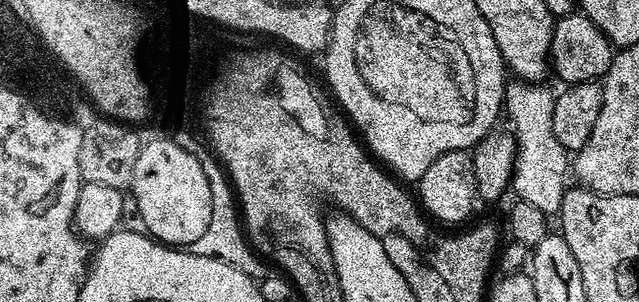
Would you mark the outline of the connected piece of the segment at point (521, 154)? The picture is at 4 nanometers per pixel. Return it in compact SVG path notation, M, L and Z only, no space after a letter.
M512 82L506 88L506 120L510 125L510 131L516 137L516 166L512 169L511 191L516 200L530 202L530 206L538 206L538 210L549 214L559 213L562 206L562 198L566 191L566 185L570 180L570 154L554 138L554 102L556 97L553 89L543 88L540 82Z

